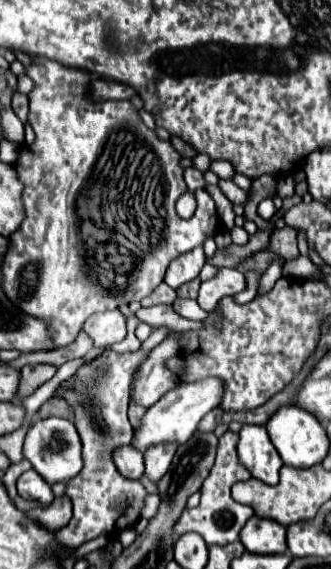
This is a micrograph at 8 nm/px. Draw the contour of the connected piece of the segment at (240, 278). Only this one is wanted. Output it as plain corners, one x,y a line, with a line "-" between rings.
222,267
218,269
216,277
210,281
204,281
200,285
200,295
198,295
198,305
202,309
216,309
218,301
226,295
236,295
246,287
244,273
238,269
228,269

